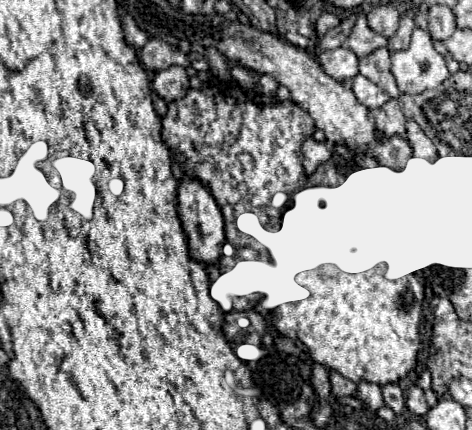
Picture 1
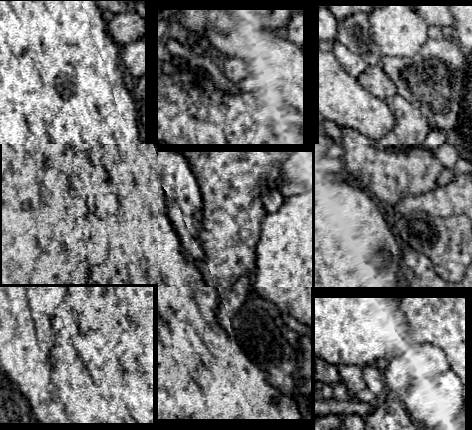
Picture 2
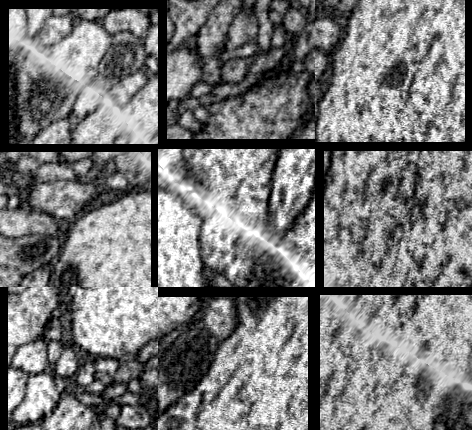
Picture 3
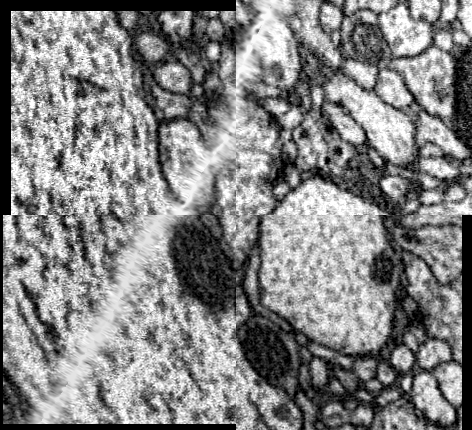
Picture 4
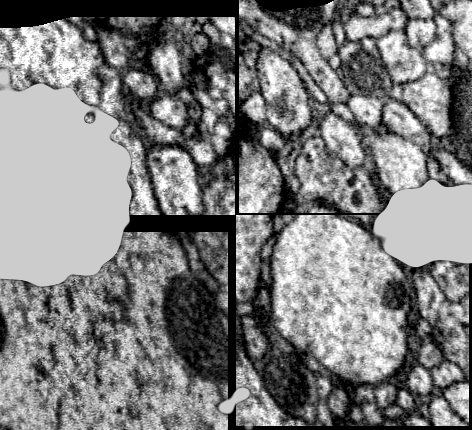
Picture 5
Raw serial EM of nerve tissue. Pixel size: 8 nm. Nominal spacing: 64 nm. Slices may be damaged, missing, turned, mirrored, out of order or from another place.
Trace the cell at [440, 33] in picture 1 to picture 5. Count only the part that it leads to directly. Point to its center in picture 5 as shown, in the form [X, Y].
[414, 1]

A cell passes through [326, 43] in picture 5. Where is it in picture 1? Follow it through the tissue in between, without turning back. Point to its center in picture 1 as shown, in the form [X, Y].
[342, 64]

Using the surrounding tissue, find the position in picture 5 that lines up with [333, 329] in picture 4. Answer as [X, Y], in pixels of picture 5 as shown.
[348, 356]

